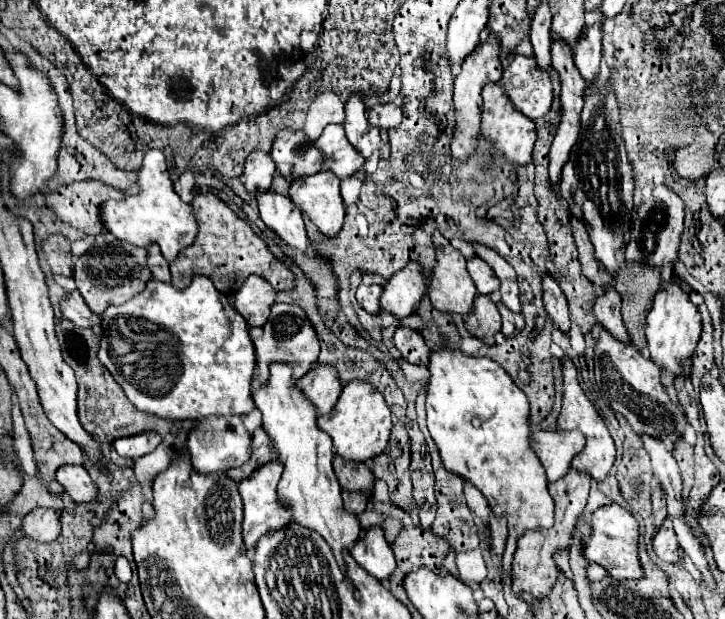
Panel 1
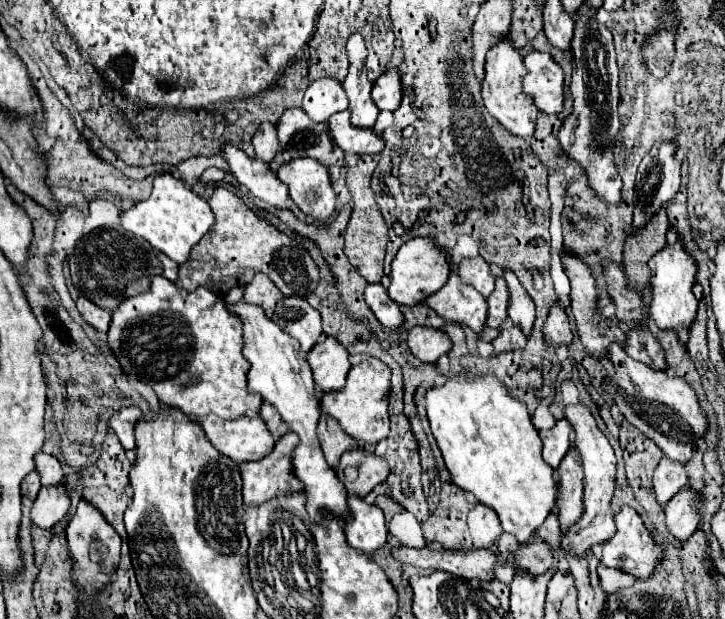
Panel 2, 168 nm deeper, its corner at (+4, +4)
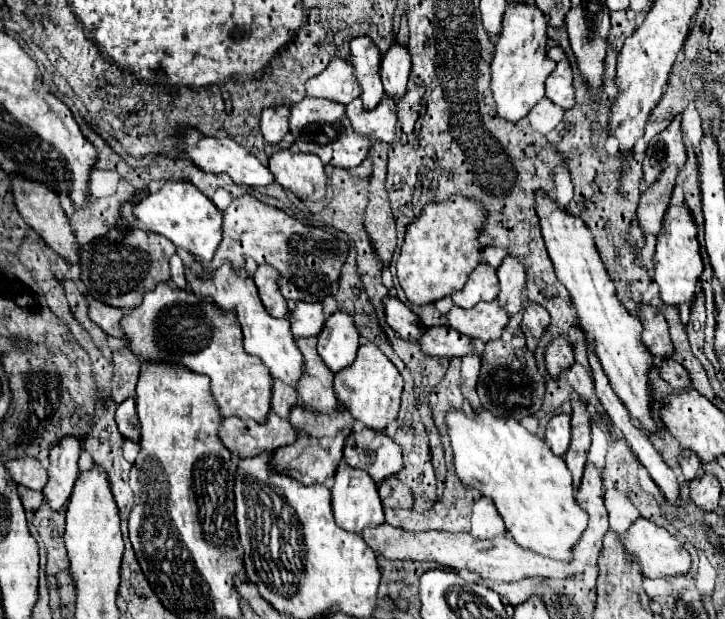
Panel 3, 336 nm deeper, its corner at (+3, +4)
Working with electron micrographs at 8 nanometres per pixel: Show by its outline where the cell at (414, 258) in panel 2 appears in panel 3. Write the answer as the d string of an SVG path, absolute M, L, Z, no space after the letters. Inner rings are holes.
M454 194L450 196L448 200L444 202L430 202L422 208L420 212L422 216L418 216L408 228L406 228L406 238L404 238L404 244L402 244L402 250L400 250L400 258L398 258L398 282L406 294L406 298L412 302L412 304L432 304L440 298L446 298L446 296L452 296L452 292L458 292L470 272L480 266L484 262L482 258L482 244L478 240L480 236L480 230L486 222L486 210L484 206L476 200L476 198L466 198L466 196L460 196L460 194Z

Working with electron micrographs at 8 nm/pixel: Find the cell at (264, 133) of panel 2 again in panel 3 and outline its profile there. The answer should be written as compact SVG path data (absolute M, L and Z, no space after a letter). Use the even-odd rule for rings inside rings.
M290 104L280 106L268 106L262 110L262 136L268 144L278 144L286 132L288 132L288 116L290 116Z

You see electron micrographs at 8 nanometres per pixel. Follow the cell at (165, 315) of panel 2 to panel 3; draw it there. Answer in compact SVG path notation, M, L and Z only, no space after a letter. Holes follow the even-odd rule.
M158 284L156 290L146 292L144 302L132 310L132 314L122 318L124 338L128 346L140 360L166 360L174 364L182 364L198 374L206 374L212 380L212 394L220 406L220 414L224 418L252 418L264 422L270 412L270 396L272 396L272 376L262 364L258 356L250 356L242 346L242 330L232 310L220 310L212 300L196 296L192 290L180 290L172 284Z

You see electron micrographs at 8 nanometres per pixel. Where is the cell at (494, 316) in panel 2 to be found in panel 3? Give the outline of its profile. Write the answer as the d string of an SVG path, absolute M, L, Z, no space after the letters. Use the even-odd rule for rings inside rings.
M506 256L498 268L500 278L500 296L498 302L506 308L506 312L516 314L522 310L522 296L526 290L526 268L516 256Z

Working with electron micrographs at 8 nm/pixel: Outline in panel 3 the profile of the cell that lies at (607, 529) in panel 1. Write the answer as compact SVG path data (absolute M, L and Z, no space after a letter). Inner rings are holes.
M640 518L630 526L630 530L624 534L624 546L626 546L628 554L640 562L642 574L646 578L680 576L680 574L686 574L692 564L690 552L682 546L682 542L678 542L670 532L666 532L664 528L656 526L654 522L650 522L646 518Z

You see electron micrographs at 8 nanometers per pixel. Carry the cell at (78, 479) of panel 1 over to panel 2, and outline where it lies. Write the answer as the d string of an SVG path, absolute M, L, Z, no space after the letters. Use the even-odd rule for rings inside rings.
M39 452L35 456L35 466L37 466L37 472L41 476L41 484L45 488L47 486L59 486L59 484L63 484L63 480L65 480L63 466L61 466L61 462L55 456Z

